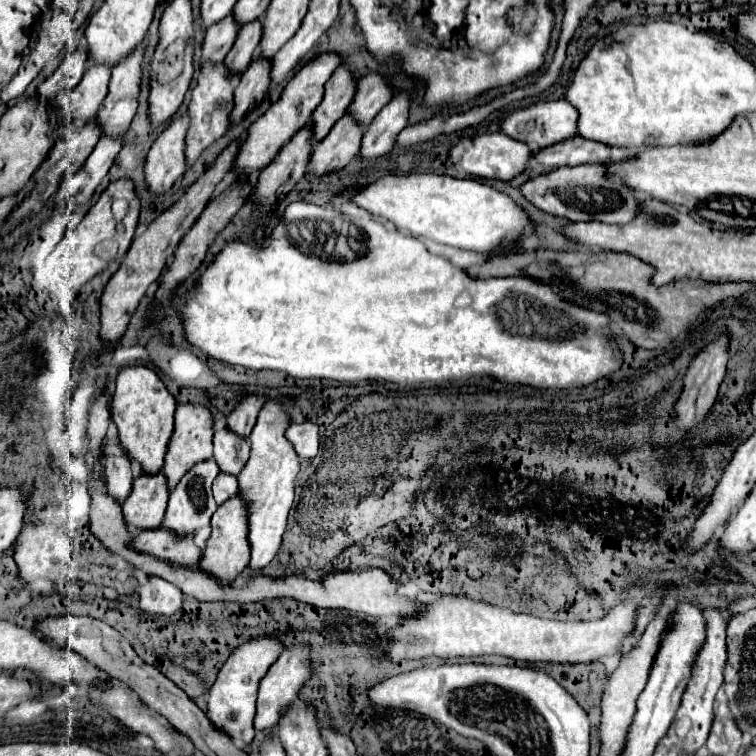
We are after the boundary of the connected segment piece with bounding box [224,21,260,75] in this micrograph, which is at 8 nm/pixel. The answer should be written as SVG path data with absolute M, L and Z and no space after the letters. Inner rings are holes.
M260 21L244 25L238 31L234 47L230 49L230 53L224 59L224 67L228 67L228 71L232 75L240 75L248 67L248 63L252 61L258 41L260 41Z

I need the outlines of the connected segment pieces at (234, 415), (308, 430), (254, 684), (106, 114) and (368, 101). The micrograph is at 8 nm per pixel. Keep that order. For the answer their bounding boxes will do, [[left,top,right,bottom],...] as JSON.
[[226,395,264,439],[286,425,320,461],[208,637,284,743],[96,43,146,137],[346,73,392,127]]

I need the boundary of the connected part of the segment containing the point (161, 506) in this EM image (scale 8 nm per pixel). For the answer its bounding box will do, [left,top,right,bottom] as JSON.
[122,471,168,529]

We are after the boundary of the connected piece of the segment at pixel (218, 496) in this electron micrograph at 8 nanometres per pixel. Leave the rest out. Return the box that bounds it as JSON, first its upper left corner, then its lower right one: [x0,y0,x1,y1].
[214,473,238,505]

